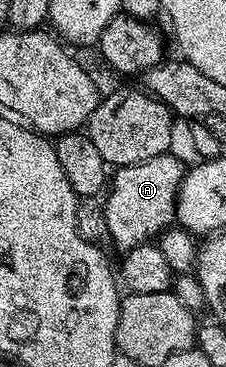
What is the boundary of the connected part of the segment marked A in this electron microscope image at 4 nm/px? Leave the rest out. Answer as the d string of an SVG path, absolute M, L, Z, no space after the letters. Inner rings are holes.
M169 151L142 163L122 165L111 174L103 198L104 210L111 244L116 244L121 251L151 242L176 221L176 200L184 181L186 165L174 154Z

